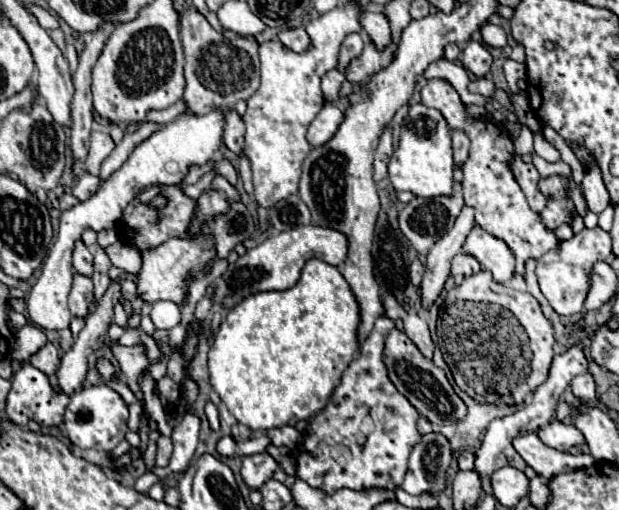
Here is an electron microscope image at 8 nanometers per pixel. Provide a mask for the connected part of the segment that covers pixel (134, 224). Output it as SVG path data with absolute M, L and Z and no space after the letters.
M163 186L161 194L167 198L167 206L161 210L151 210L147 204L139 202L139 196L123 210L123 224L135 232L131 242L137 250L147 250L153 248L155 244L161 244L163 240L171 236L185 236L187 234L187 220L191 220L191 204L195 204L193 198L187 198L179 186Z

